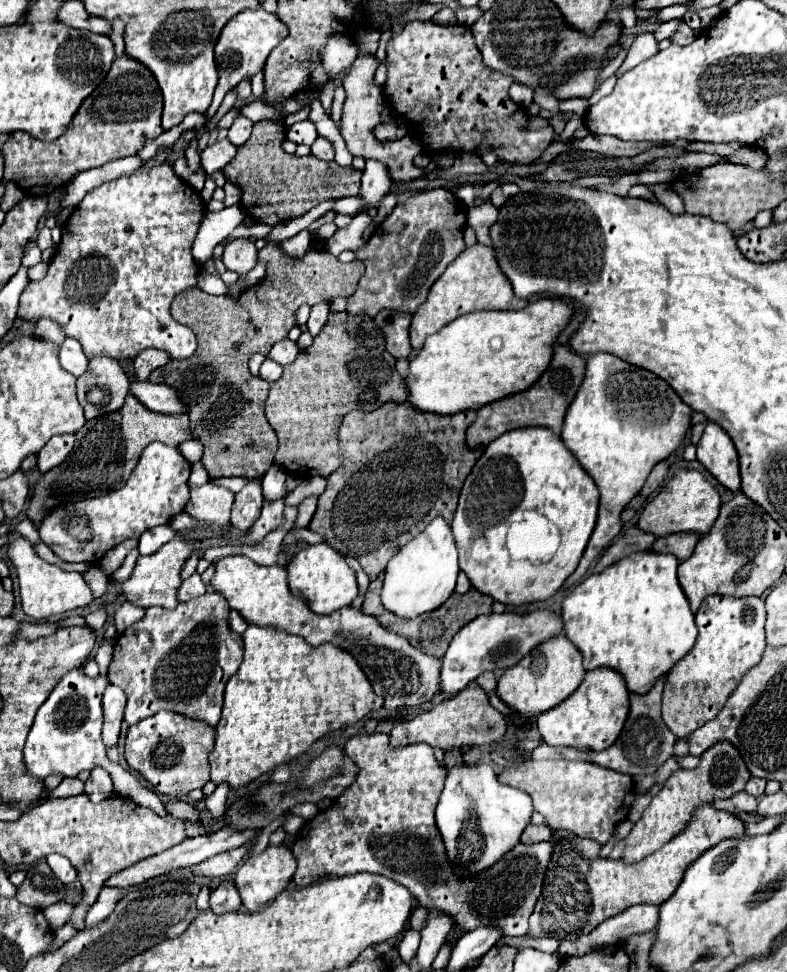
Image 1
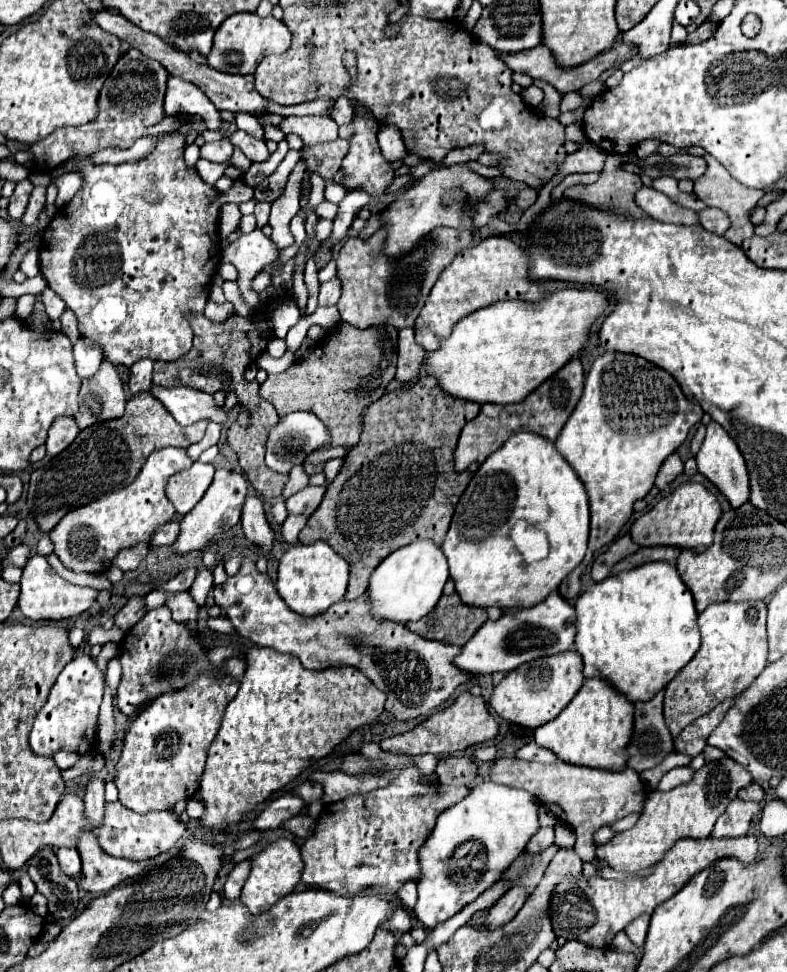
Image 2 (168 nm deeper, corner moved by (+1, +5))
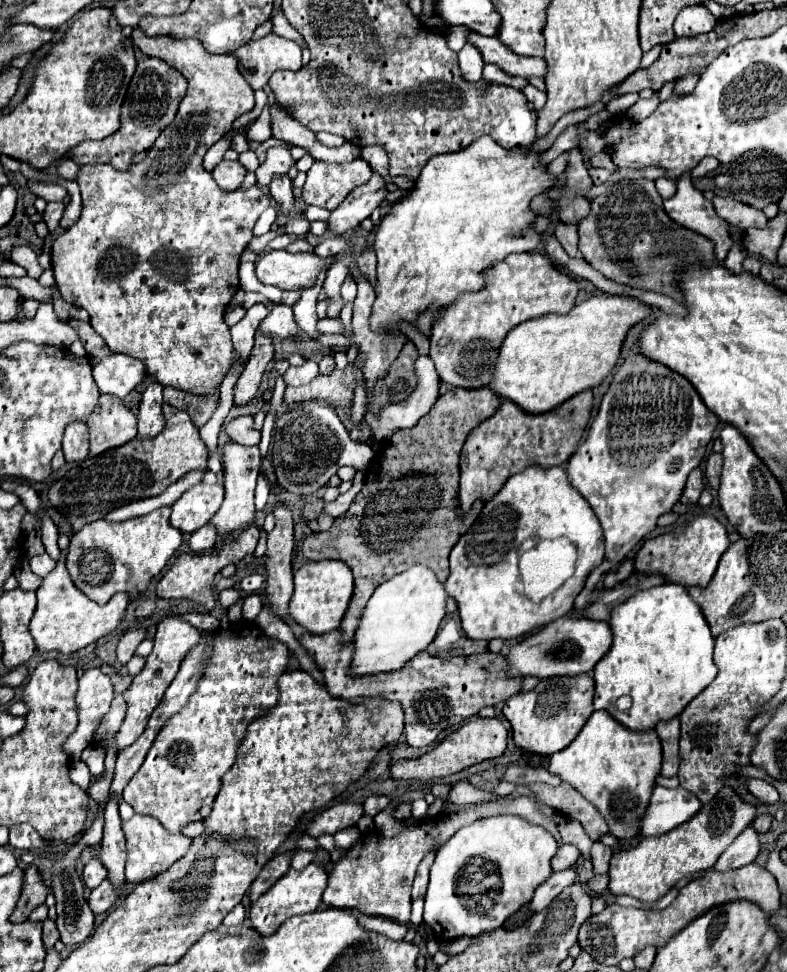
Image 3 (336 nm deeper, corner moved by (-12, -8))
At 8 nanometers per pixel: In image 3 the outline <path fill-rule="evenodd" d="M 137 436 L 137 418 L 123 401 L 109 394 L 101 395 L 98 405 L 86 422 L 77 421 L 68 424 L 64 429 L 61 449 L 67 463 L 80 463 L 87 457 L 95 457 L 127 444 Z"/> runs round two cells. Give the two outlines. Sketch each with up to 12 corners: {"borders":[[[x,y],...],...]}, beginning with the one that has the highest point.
{"borders":[[[101,395],[85,422],[89,457],[137,436],[123,401]],[[68,424],[61,449],[66,463],[89,457],[89,428]]]}

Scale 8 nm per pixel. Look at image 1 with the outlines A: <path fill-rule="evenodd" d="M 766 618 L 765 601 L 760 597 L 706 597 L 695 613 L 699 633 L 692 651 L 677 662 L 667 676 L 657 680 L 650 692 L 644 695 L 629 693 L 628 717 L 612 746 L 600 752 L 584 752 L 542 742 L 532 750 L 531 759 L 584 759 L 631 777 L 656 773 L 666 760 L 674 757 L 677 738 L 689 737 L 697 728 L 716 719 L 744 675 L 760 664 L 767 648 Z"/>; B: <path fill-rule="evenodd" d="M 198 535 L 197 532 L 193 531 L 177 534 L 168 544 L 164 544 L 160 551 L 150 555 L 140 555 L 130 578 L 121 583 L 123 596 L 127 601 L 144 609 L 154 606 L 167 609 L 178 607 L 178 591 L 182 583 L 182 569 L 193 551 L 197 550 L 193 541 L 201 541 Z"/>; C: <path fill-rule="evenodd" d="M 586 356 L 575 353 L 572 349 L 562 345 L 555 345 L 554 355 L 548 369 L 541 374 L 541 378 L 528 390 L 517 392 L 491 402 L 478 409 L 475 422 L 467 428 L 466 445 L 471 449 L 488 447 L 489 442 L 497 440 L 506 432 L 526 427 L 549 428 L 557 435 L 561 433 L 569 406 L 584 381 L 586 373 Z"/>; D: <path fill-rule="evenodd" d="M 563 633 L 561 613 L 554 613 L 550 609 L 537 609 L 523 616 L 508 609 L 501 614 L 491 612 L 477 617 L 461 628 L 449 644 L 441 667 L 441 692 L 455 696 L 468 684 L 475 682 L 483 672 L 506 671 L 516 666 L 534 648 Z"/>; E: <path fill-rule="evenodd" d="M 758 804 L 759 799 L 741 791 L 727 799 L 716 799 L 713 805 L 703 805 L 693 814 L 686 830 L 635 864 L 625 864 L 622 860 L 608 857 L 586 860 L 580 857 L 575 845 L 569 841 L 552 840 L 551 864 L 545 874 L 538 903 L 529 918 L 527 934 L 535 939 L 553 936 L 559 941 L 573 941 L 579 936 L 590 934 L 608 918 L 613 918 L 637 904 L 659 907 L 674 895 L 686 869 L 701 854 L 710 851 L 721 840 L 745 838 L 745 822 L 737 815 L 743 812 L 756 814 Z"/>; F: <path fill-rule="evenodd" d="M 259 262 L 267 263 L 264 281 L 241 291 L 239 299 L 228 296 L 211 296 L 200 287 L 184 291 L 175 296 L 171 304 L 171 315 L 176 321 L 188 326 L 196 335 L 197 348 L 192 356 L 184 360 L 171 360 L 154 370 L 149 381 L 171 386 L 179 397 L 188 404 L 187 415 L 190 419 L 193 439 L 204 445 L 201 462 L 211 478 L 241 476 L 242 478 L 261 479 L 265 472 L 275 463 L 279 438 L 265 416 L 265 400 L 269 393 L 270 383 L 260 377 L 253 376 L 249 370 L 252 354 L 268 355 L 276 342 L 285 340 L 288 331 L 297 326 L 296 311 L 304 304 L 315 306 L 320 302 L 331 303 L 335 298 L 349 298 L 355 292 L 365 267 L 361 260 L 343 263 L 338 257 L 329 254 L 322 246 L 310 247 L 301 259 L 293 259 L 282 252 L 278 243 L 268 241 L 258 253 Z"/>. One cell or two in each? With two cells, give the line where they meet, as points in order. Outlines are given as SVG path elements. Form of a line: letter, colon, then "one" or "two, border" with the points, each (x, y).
A: two, border (665, 677), (660, 700), (660, 714), (663, 723), (677, 737)
B: one
C: one
D: one
E: two, border (712, 806), (724, 811), (736, 816)
F: one

